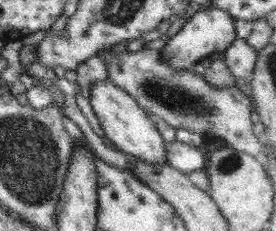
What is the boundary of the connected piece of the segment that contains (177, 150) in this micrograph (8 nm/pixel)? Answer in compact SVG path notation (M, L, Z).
M175 140L165 142L165 149L167 149L168 164L180 172L188 174L207 166L206 153L200 147Z

